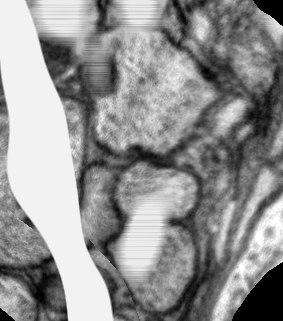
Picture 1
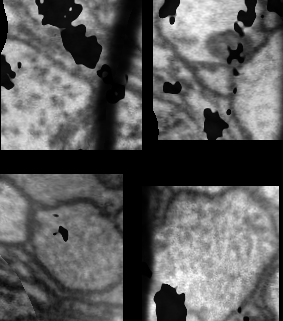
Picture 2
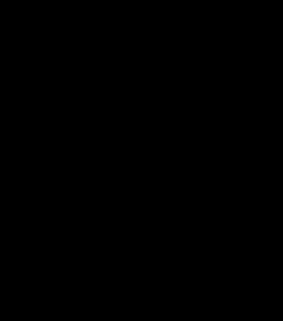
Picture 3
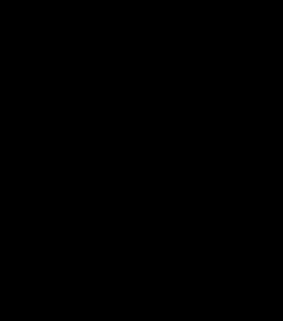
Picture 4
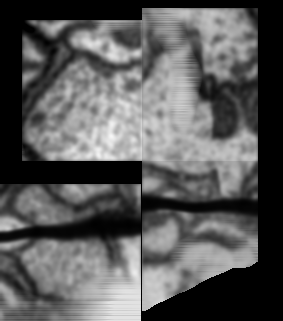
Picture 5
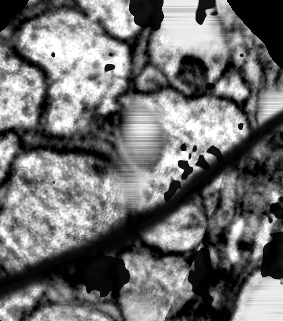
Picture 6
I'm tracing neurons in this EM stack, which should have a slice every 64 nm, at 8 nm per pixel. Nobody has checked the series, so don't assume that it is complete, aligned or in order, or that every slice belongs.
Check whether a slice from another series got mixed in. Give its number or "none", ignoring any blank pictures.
none

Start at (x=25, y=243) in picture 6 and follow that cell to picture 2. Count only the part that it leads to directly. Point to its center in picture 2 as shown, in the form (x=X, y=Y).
(x=210, y=256)

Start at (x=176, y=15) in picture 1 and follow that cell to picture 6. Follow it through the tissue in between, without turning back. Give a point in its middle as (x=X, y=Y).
(x=231, y=84)

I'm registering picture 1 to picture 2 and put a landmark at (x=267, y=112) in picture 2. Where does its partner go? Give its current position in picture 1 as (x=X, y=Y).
(x=175, y=79)

